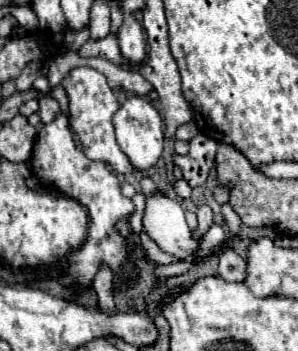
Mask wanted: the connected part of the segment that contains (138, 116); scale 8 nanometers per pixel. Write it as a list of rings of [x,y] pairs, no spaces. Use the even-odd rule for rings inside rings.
[[[129,97],[121,109],[113,115],[113,127],[115,127],[115,135],[117,135],[117,143],[121,147],[121,151],[129,157],[131,165],[139,171],[147,171],[151,169],[161,153],[163,153],[163,121],[161,115],[157,113],[157,109],[151,105],[151,101],[147,101],[145,97]]]

